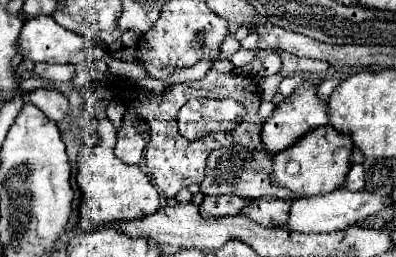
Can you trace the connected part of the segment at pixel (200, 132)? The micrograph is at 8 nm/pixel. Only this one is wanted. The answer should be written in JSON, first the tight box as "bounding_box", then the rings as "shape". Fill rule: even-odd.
{"bounding_box":[176,100,244,140],"shape":[[[202,100],[186,102],[176,114],[180,134],[188,140],[198,140],[210,132],[232,132],[244,118],[244,108],[236,100]]]}

